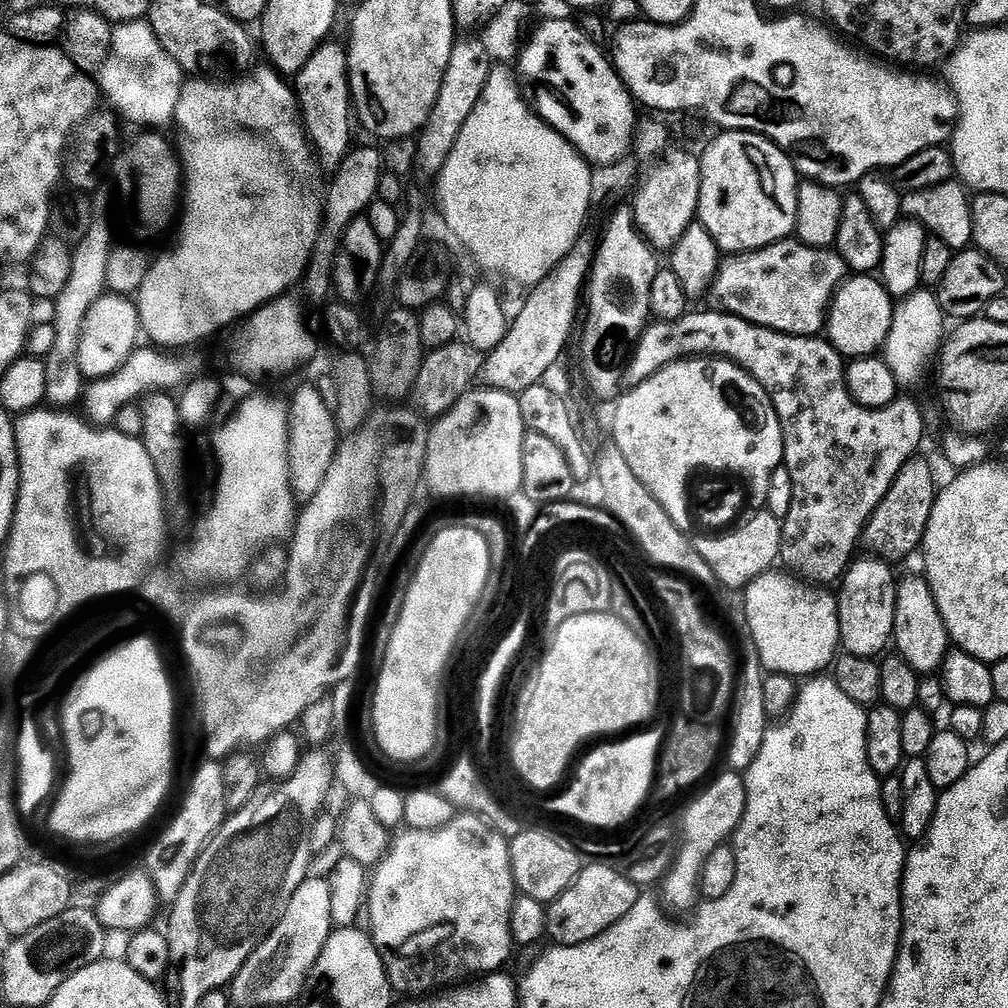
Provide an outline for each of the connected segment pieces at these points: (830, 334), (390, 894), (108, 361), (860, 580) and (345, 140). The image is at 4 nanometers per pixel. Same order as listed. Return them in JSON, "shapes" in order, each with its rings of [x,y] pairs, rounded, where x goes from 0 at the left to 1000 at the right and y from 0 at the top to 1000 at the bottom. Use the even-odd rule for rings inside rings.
{"shapes":[[[[846,273],[838,277],[829,289],[821,311],[820,336],[838,355],[868,354],[876,346],[883,331],[886,305],[887,296],[868,273]]],[[[456,808],[451,813],[441,821],[437,821],[434,825],[411,825],[402,824],[402,829],[394,828],[389,834],[389,840],[385,844],[385,849],[372,862],[367,873],[367,880],[363,890],[363,913],[369,916],[367,928],[373,937],[373,941],[377,943],[377,949],[381,955],[381,960],[385,964],[385,975],[389,977],[394,985],[402,984],[400,987],[405,990],[417,990],[422,986],[432,985],[434,982],[443,981],[453,974],[460,974],[463,968],[476,970],[481,966],[492,966],[496,960],[508,948],[510,941],[510,932],[508,929],[508,900],[512,898],[514,892],[514,882],[512,871],[508,866],[508,852],[506,851],[506,833],[502,828],[491,825],[488,821],[483,821],[481,814],[475,809]]],[[[104,292],[89,304],[81,319],[81,329],[77,339],[76,351],[79,370],[88,378],[100,377],[113,371],[131,354],[140,336],[139,310],[134,301],[126,294]]],[[[865,554],[869,556],[853,556],[842,563],[841,566],[835,572],[835,580],[837,584],[831,587],[831,596],[833,604],[833,639],[836,646],[843,651],[863,651],[872,652],[872,647],[877,642],[884,640],[887,635],[889,625],[889,581],[891,571],[888,571],[879,561],[873,557],[873,554]]],[[[322,42],[304,62],[292,79],[300,123],[309,146],[323,162],[336,164],[347,150],[347,123],[351,121],[349,89],[345,86],[345,53],[337,44]],[[317,150],[317,151],[316,151]]]]}

